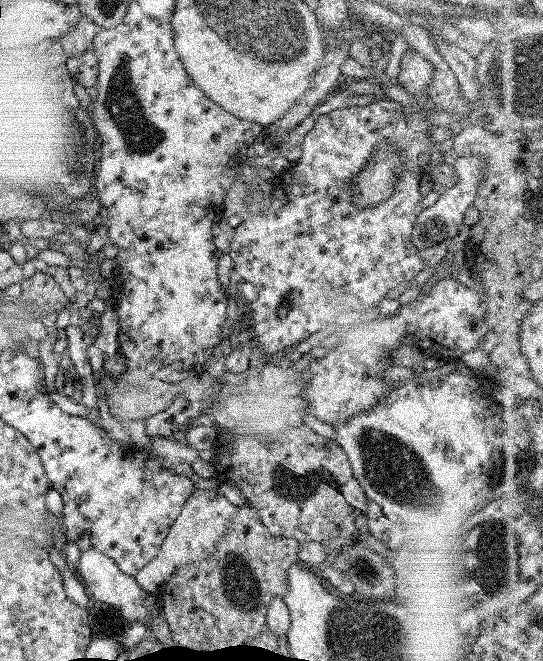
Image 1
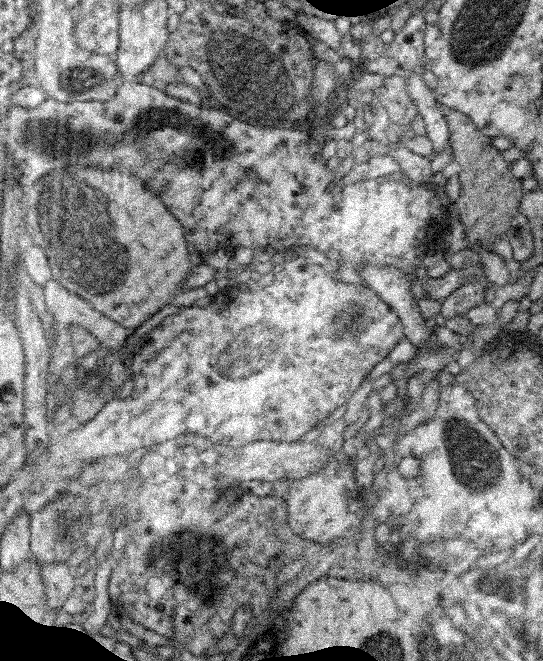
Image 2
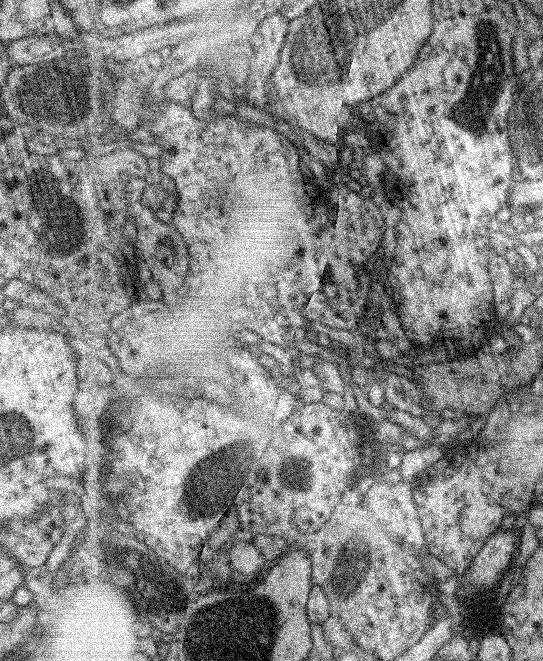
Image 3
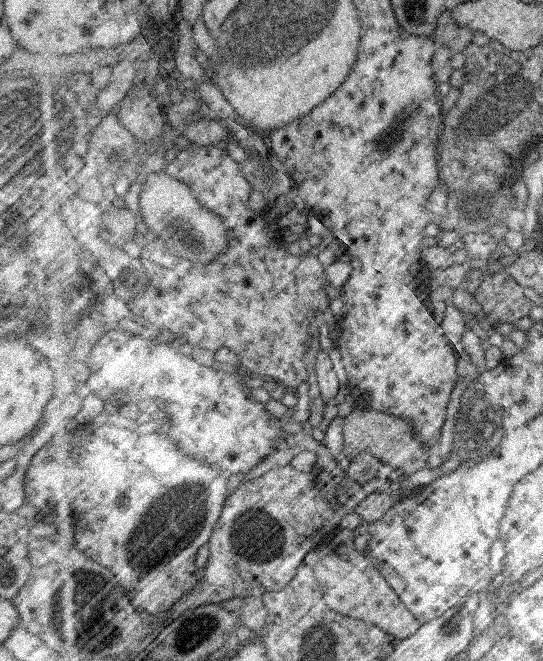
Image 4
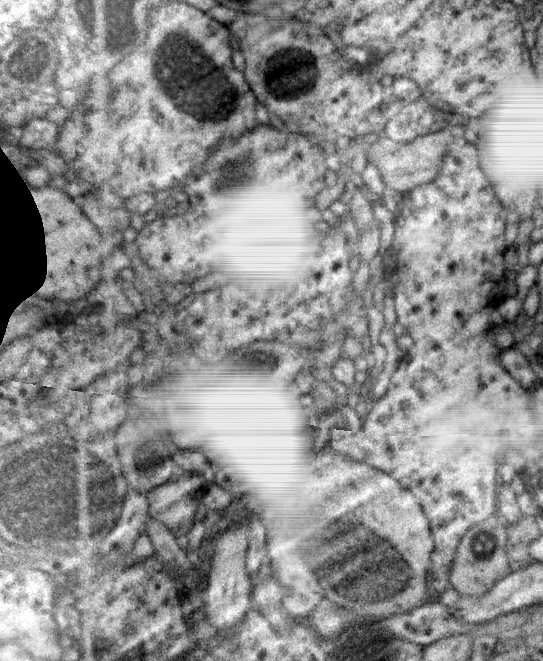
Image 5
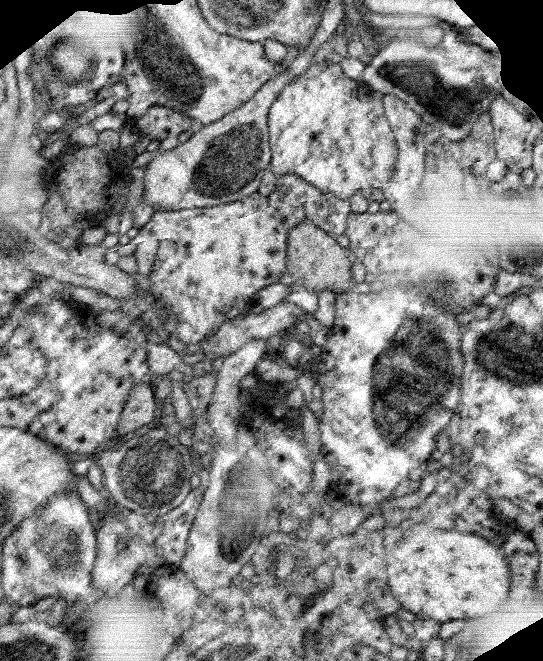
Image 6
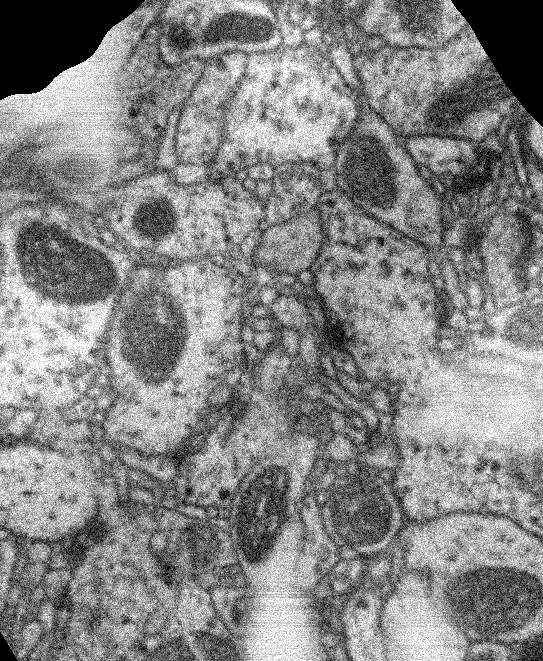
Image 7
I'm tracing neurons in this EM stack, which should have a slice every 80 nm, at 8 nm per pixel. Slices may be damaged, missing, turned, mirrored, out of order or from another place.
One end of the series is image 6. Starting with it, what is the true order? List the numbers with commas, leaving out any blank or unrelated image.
6, 7, 5, 4, 1, 3, 2

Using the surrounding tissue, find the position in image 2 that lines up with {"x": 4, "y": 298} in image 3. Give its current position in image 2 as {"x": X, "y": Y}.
{"x": 246, "y": 626}

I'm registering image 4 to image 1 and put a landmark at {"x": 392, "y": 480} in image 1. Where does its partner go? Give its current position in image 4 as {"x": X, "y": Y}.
{"x": 183, "y": 526}

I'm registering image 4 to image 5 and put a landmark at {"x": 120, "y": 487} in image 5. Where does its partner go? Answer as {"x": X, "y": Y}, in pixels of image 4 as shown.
{"x": 86, "y": 130}

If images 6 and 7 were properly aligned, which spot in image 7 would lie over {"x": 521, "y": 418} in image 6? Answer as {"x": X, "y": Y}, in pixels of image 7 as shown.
{"x": 33, "y": 325}

